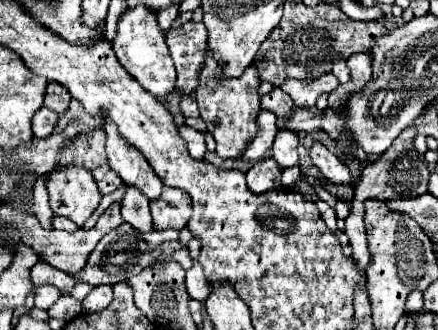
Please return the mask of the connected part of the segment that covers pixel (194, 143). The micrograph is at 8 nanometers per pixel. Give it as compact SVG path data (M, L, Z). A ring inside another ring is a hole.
M183 124L183 126L179 128L179 132L181 132L183 140L187 142L187 150L189 150L189 154L191 154L193 158L197 158L197 160L205 158L205 154L207 154L207 148L205 148L203 134L201 134L201 132L197 132L195 128L187 126L187 124Z

